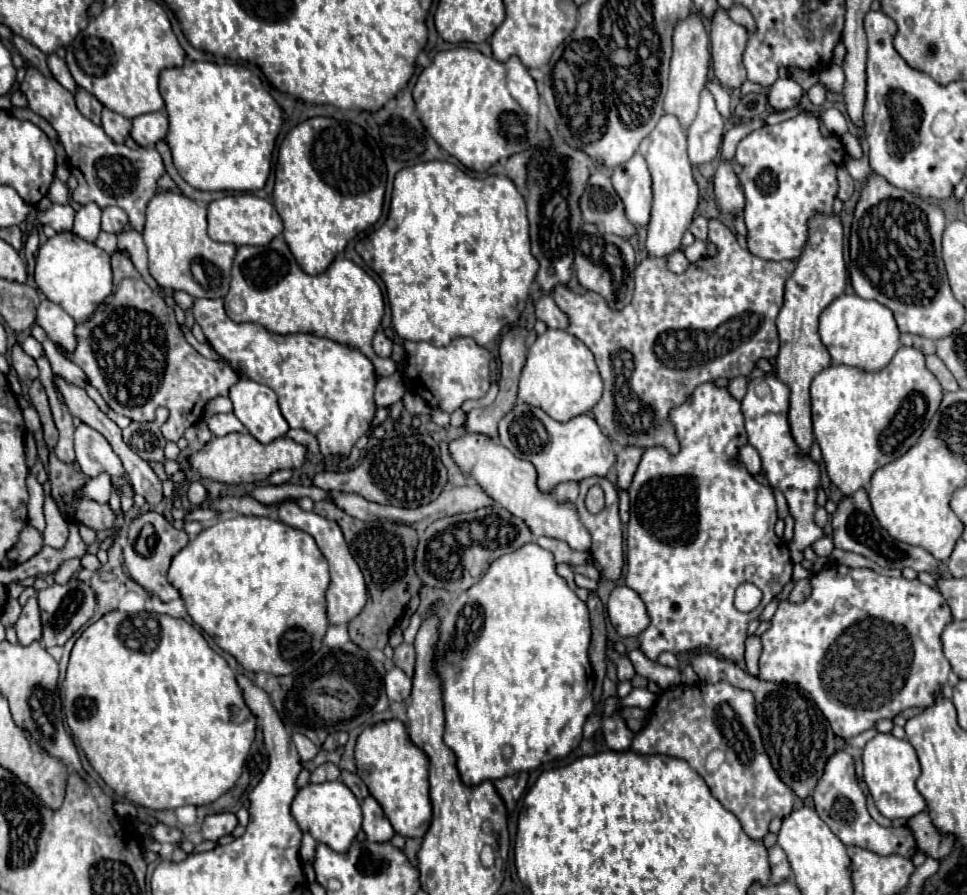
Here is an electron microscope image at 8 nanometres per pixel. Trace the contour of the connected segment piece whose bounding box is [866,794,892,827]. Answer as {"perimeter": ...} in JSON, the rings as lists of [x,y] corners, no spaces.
{"perimeter":[[[870,794],[867,795],[866,801],[867,801],[867,809],[870,815],[872,816],[873,820],[875,820],[879,825],[883,827],[892,826],[892,821],[882,816],[882,814],[880,814]]]}

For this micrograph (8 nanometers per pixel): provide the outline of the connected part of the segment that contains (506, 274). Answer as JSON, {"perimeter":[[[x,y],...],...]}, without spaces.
{"perimeter":[[[440,160],[408,166],[408,168],[402,168],[396,174],[394,192],[392,192],[392,204],[390,204],[390,214],[388,214],[386,224],[382,228],[378,228],[366,240],[360,240],[356,244],[356,252],[384,280],[386,290],[388,290],[388,302],[390,302],[390,308],[392,308],[392,324],[394,324],[398,336],[404,338],[404,340],[430,342],[434,346],[446,346],[458,336],[470,336],[470,338],[476,340],[478,346],[486,346],[486,344],[494,342],[502,334],[504,328],[510,328],[510,326],[514,326],[518,322],[522,310],[526,308],[526,302],[528,302],[528,296],[530,296],[530,288],[532,288],[532,282],[534,282],[536,272],[538,272],[538,260],[534,260],[534,256],[530,252],[526,202],[524,202],[524,196],[518,192],[516,184],[506,176],[490,176],[486,180],[476,180],[476,178],[470,178],[468,174],[464,174],[454,164],[440,162]]]}

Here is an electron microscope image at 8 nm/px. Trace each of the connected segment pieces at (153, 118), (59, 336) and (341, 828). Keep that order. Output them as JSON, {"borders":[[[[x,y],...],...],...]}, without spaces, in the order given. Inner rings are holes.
{"borders":[[[[150,112],[136,116],[132,120],[130,136],[142,148],[154,148],[156,142],[164,140],[168,134],[168,116],[164,112]]],[[[42,296],[42,302],[38,306],[38,316],[36,316],[36,324],[44,328],[46,336],[66,354],[74,352],[76,348],[76,336],[74,336],[74,328],[76,322],[72,320],[72,316],[62,310],[58,304],[50,302],[48,298]]],[[[340,780],[308,784],[300,788],[292,802],[292,816],[302,832],[308,832],[312,838],[316,838],[316,842],[334,848],[334,852],[346,852],[346,848],[350,848],[362,824],[360,802],[350,792],[350,788],[344,786]]]]}

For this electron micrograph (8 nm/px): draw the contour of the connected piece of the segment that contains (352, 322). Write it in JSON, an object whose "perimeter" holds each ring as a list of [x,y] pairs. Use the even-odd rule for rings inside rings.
{"perimeter":[[[276,236],[266,246],[240,246],[232,264],[232,284],[226,304],[234,296],[244,300],[244,310],[240,314],[228,310],[228,316],[234,322],[262,324],[276,334],[308,332],[322,336],[350,348],[358,348],[371,360],[380,377],[391,376],[386,372],[394,373],[396,370],[397,365],[392,359],[380,358],[372,352],[372,338],[384,314],[382,290],[360,266],[346,258],[336,258],[326,272],[308,276],[290,254],[282,236]]]}

